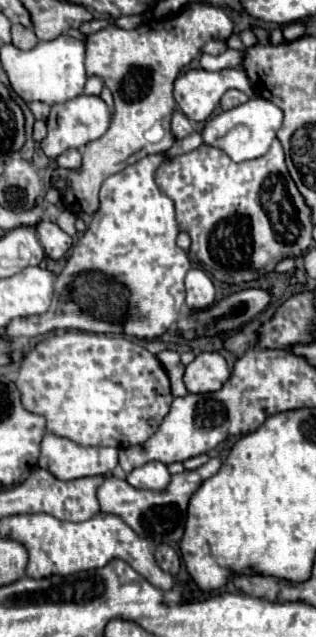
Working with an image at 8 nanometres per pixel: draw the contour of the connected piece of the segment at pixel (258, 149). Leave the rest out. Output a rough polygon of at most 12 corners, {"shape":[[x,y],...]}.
{"shape":[[263,97],[207,119],[201,137],[233,161],[263,157],[283,111]]}

